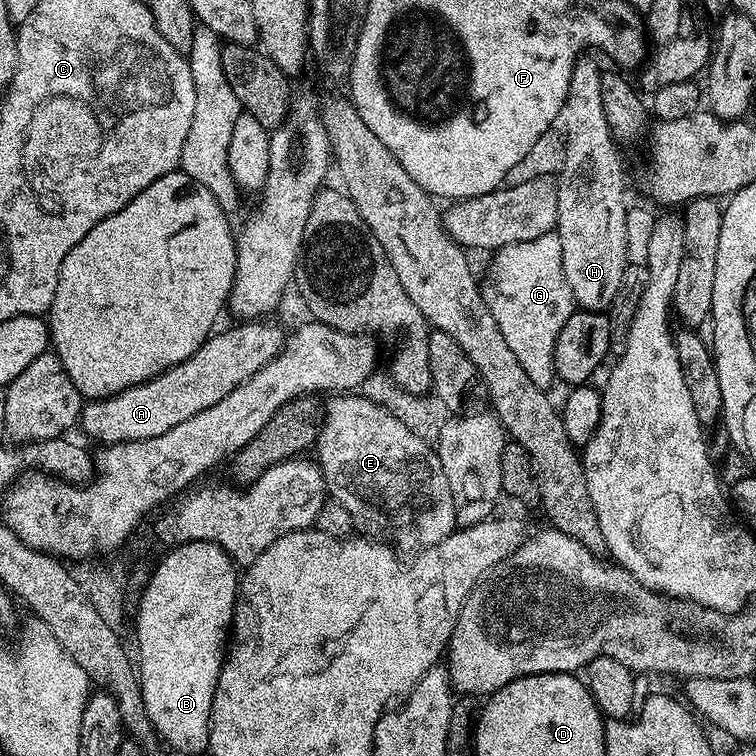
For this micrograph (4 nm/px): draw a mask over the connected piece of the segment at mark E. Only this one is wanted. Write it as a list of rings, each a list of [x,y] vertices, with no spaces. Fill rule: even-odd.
[[[336,394],[329,400],[332,401],[324,408],[324,422],[316,438],[314,456],[324,475],[327,495],[335,503],[346,506],[355,527],[359,531],[361,528],[365,537],[383,542],[401,553],[419,553],[456,531],[450,482],[446,482],[442,462],[436,457],[433,445],[408,429],[394,413],[363,394]]]

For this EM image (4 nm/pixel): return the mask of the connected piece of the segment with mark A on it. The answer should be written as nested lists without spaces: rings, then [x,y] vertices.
[[[258,319],[237,323],[237,328],[225,332],[217,331],[186,362],[178,362],[178,366],[105,400],[88,400],[81,407],[79,427],[84,427],[90,439],[100,440],[101,445],[158,438],[158,434],[174,430],[178,422],[186,422],[186,418],[194,418],[194,414],[202,414],[202,410],[210,410],[210,406],[222,402],[230,390],[242,386],[242,382],[258,374],[262,366],[280,354],[286,343],[286,332],[268,323],[272,322]]]

